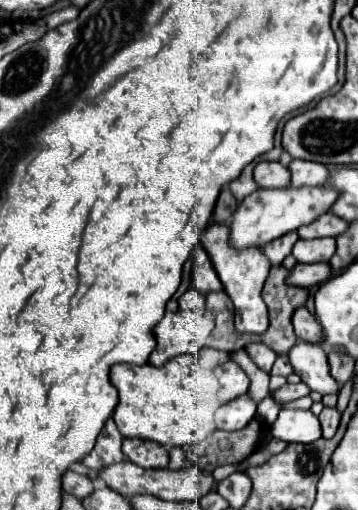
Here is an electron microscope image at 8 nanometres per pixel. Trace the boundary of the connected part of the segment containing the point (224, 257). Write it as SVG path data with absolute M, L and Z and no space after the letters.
M208 224L204 234L202 234L202 246L206 248L212 266L220 278L220 282L224 284L226 294L230 296L230 300L234 302L236 308L236 328L240 332L252 332L252 334L262 334L268 328L268 310L266 304L262 300L262 286L268 278L270 272L270 264L268 258L264 256L264 252L256 246L252 246L252 250L236 250L230 242L228 242L228 226L226 224Z

